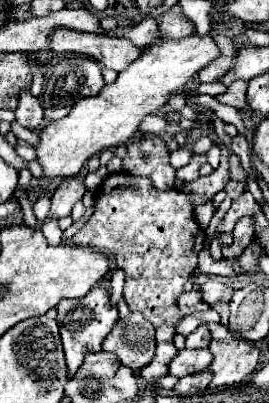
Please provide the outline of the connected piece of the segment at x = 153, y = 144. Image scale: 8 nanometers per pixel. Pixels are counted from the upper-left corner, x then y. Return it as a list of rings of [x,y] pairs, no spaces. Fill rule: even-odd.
[[[161,138],[139,140],[139,144],[127,146],[125,170],[137,176],[149,176],[153,184],[175,182],[175,168],[163,156],[169,156],[169,150],[165,148],[165,142]],[[135,156],[139,156],[137,164],[135,164]]]

